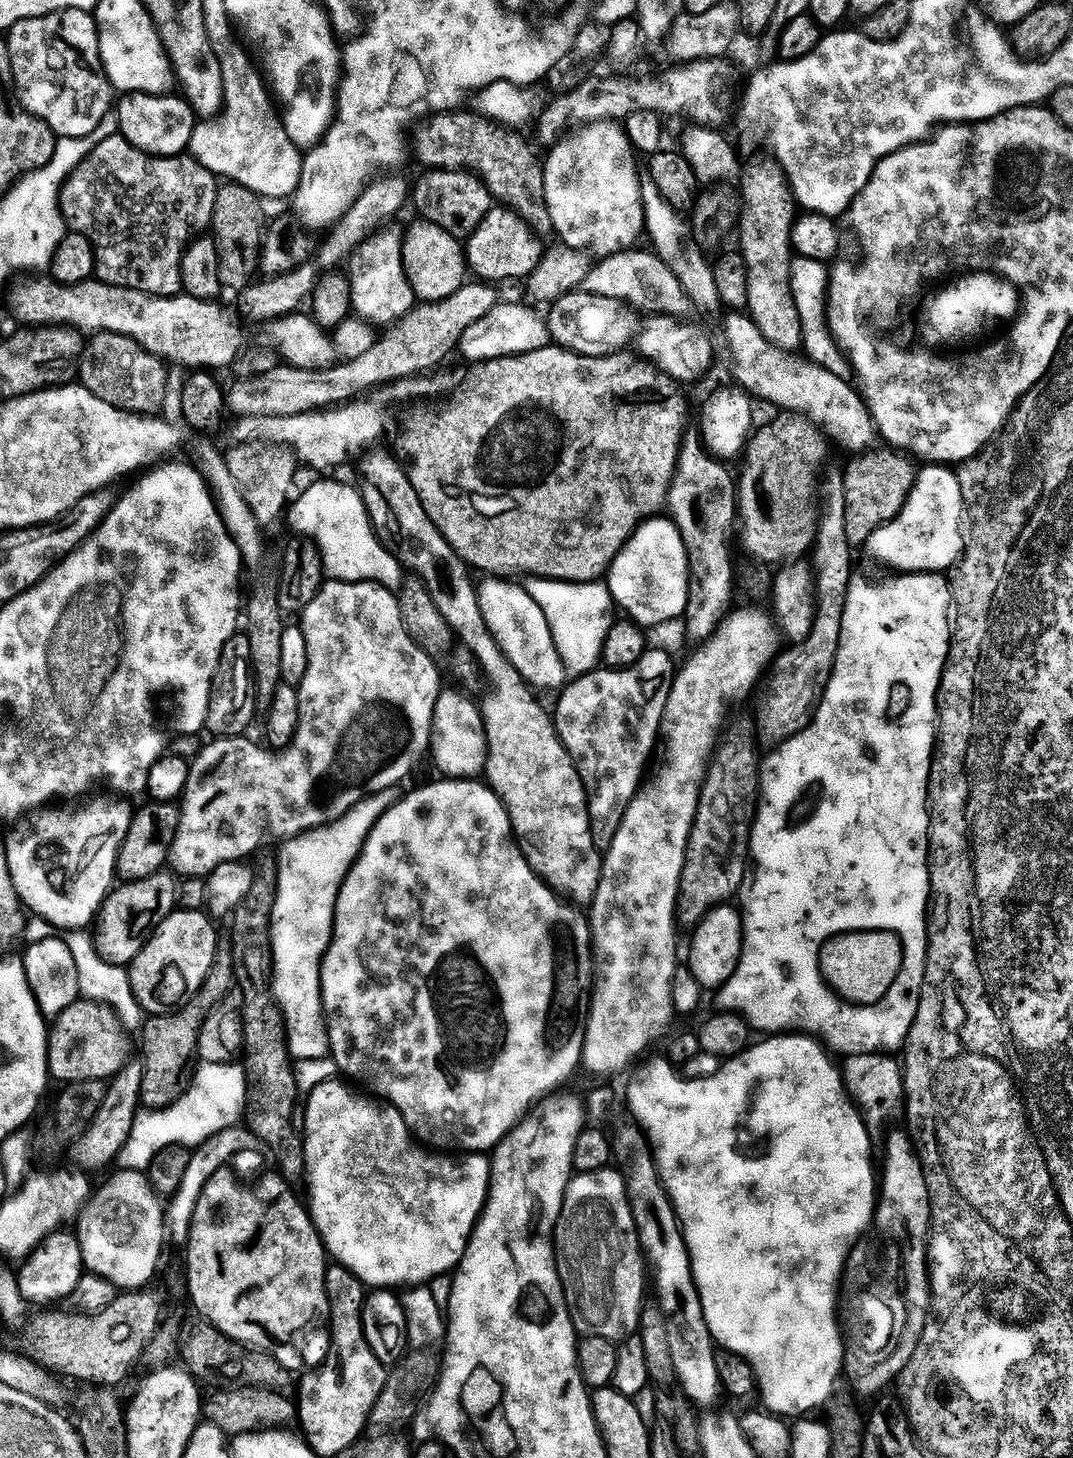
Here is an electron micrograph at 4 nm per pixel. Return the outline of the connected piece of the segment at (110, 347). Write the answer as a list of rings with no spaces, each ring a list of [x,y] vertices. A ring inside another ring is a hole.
[[[98,331],[77,359],[78,382],[102,402],[126,413],[157,415],[166,396],[167,365],[137,341],[115,332]]]

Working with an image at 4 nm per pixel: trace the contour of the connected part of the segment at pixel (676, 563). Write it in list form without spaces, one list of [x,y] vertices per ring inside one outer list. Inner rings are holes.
[[[668,518],[660,519],[645,519],[643,521],[643,524],[646,526],[646,540],[644,540],[644,544],[642,546],[632,546],[640,538],[640,535],[633,531],[628,539],[625,540],[624,547],[616,553],[616,558],[612,561],[606,573],[606,587],[613,601],[619,607],[621,604],[629,612],[625,613],[641,626],[647,626],[647,624],[663,626],[676,617],[683,617],[689,599],[688,564],[690,565],[690,557],[688,551],[685,549],[682,537],[680,537],[680,533],[672,520]]]

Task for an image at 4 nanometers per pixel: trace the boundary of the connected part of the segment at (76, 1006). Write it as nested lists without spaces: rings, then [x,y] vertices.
[[[77,998],[61,1016],[55,1017],[48,1034],[48,1068],[53,1081],[64,1086],[111,1081],[127,1066],[133,1055],[128,1032],[117,1013],[107,1004]]]

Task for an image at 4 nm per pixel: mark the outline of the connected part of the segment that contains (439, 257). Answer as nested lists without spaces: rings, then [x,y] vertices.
[[[417,219],[417,224],[408,224],[403,237],[401,260],[404,263],[405,278],[412,288],[415,299],[420,302],[439,302],[463,287],[466,283],[466,248],[457,237],[451,236],[446,230],[442,230],[437,224],[429,220]]]

